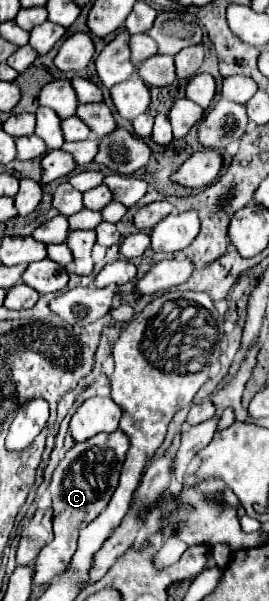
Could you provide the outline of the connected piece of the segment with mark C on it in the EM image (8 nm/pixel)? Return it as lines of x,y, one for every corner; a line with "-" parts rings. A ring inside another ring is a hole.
116,429
114,433
98,433
92,439
76,443
66,451
64,459
52,473
52,483
48,487
52,495
52,525
54,541
48,543
34,561
34,585
46,585
68,567
74,551
78,533
90,521
94,521
102,509
108,505
120,477
120,469
126,457
130,441
126,433

